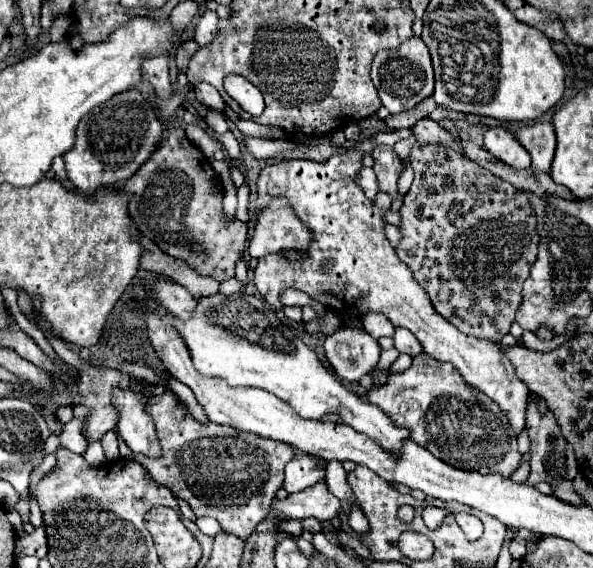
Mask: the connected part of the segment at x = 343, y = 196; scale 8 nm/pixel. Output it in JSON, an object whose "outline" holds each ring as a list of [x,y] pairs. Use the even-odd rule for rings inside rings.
{"outline":[[[347,151],[331,157],[327,163],[309,159],[279,159],[261,169],[255,211],[261,211],[271,197],[287,195],[299,219],[315,233],[315,241],[307,249],[309,259],[303,259],[299,265],[289,263],[279,253],[259,259],[255,267],[257,291],[275,309],[281,305],[279,293],[293,287],[333,309],[335,301],[343,301],[359,317],[367,311],[383,313],[395,327],[409,329],[429,357],[449,361],[469,385],[491,397],[509,417],[513,431],[519,435],[525,427],[525,411],[529,401],[527,385],[515,375],[513,365],[493,341],[463,335],[431,307],[427,291],[415,283],[409,267],[405,267],[405,263],[395,255],[395,249],[385,237],[387,221],[383,219],[383,213],[391,209],[391,197],[379,192],[375,201],[371,201],[353,181],[361,171],[359,161],[361,153]]]}

